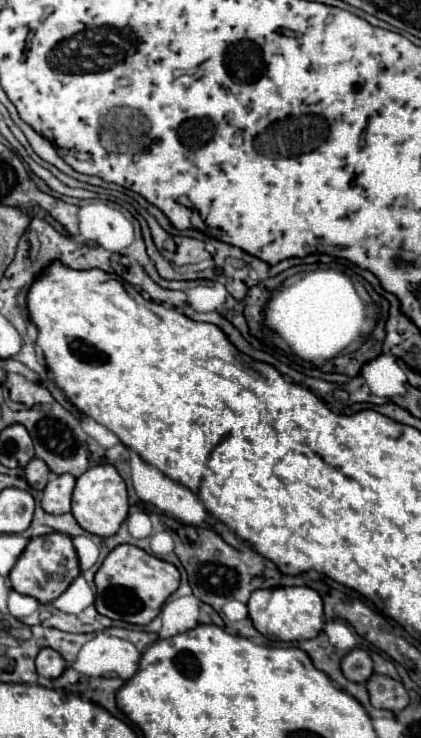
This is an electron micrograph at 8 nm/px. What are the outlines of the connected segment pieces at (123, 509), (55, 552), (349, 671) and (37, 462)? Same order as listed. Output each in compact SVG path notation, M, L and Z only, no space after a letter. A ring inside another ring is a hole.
M112 465L90 467L84 475L76 479L76 489L72 495L72 515L80 527L98 537L112 537L120 523L128 515L128 493L126 483Z
M48 533L42 537L30 539L20 559L12 567L8 579L14 591L22 595L30 595L40 603L52 603L58 595L62 595L70 587L70 583L78 577L78 573L80 573L80 567L78 567L78 557L76 557L72 539L62 533Z
M352 649L344 659L342 659L342 673L346 679L356 681L356 683L366 683L368 677L372 675L372 659L368 657L366 651L362 649Z
M32 459L26 467L26 481L32 489L36 491L42 491L48 483L48 477L50 477L50 469L48 465L42 461L42 459Z

